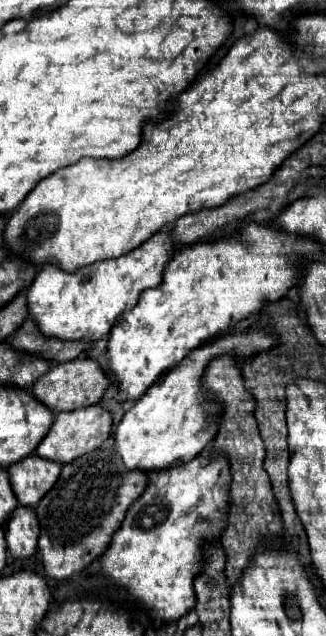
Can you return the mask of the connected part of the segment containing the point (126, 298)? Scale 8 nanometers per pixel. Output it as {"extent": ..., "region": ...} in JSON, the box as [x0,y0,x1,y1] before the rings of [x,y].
{"extent":[27,231,173,341],"region":[[[161,231],[141,247],[111,261],[87,265],[87,269],[79,269],[79,273],[63,273],[59,265],[45,265],[27,291],[29,317],[47,337],[63,341],[99,341],[111,331],[113,323],[127,307],[131,309],[137,305],[137,299],[145,289],[163,281],[163,269],[173,253],[171,237],[167,237],[167,231]]]}

